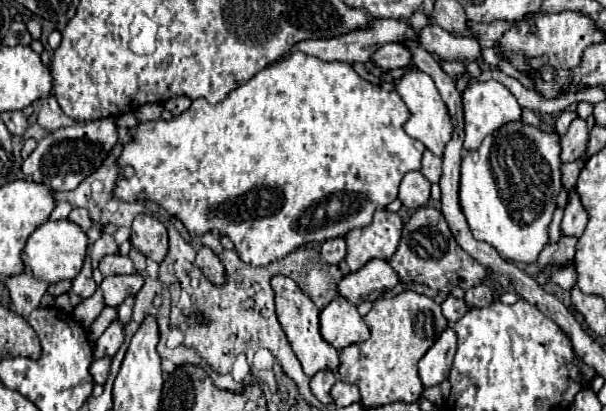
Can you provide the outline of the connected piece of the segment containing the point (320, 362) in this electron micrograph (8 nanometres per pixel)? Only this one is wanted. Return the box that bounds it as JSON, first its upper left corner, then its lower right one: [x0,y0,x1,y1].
[271,275,339,377]

